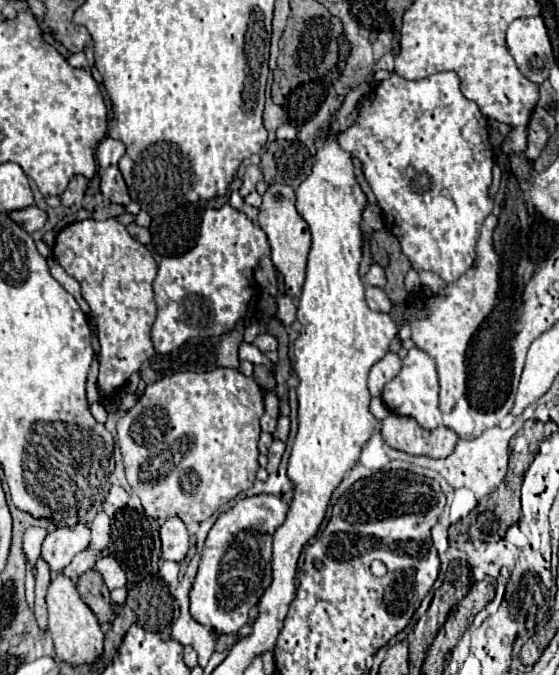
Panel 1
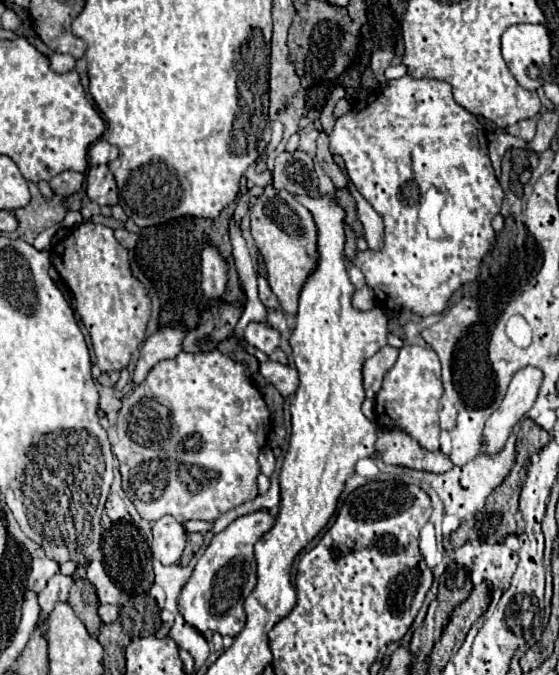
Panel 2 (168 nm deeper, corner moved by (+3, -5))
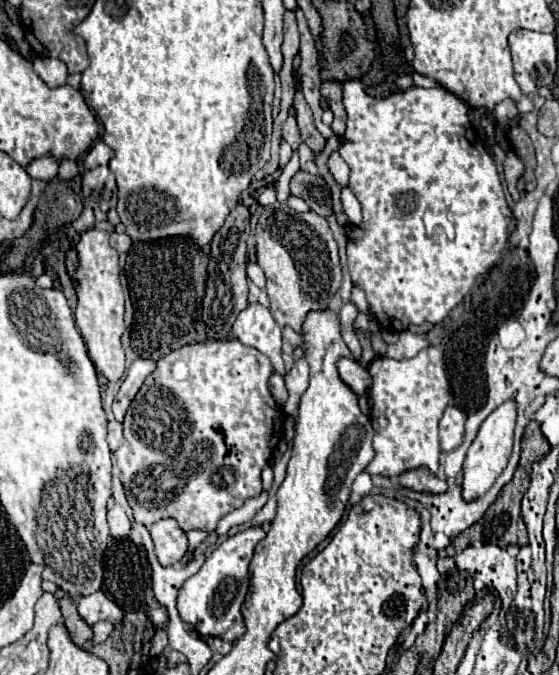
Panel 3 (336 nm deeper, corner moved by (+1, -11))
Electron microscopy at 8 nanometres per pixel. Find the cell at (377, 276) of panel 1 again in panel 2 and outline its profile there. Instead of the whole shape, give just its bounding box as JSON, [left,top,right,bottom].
[352,285,372,311]

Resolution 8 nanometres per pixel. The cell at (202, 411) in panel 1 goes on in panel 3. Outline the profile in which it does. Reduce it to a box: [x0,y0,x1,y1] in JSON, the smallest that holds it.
[114,339,282,531]

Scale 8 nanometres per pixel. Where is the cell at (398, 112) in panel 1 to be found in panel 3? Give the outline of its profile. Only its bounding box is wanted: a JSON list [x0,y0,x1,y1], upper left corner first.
[338,79,516,331]

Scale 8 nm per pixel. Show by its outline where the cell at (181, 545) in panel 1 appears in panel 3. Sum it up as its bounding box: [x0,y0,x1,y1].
[148,519,188,567]

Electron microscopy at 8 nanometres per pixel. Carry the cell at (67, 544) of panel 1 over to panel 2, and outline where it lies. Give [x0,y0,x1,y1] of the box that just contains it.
[26,547,60,593]

